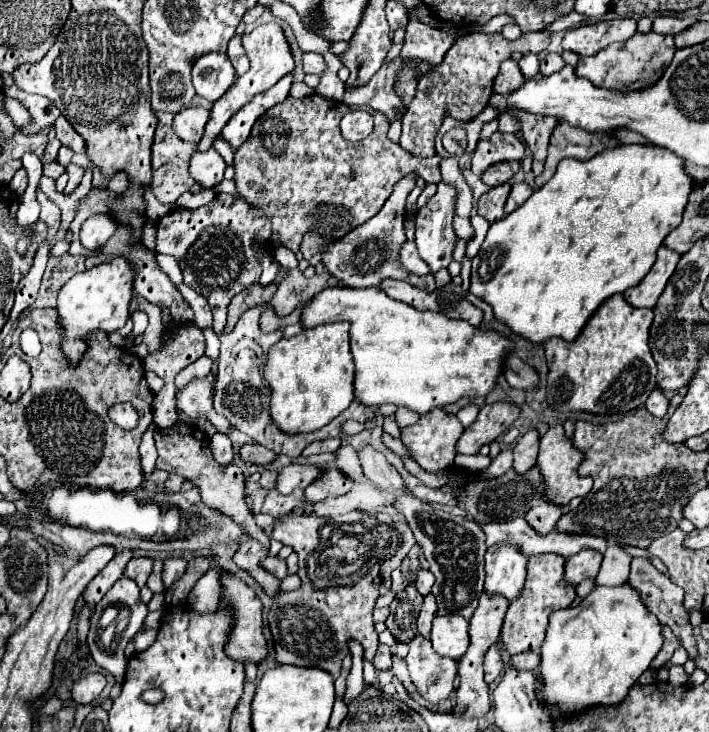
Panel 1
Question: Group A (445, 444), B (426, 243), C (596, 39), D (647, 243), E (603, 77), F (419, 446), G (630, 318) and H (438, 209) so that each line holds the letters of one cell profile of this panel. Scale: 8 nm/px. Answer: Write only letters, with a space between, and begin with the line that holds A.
A F
B H
C
D
E
G

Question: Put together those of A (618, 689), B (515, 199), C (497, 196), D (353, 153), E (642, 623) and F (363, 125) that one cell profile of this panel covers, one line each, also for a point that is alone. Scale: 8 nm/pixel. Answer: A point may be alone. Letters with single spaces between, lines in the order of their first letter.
A E
B
C
D
F

